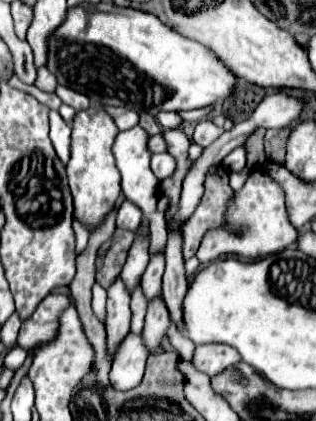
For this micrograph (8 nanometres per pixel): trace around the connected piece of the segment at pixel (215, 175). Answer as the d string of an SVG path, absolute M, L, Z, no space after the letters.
M217 163L207 171L205 177L205 193L193 211L191 217L187 217L181 227L181 239L183 239L183 259L191 259L203 235L211 227L219 227L223 223L223 207L227 205L227 199L231 199L233 191L227 181L227 169Z

